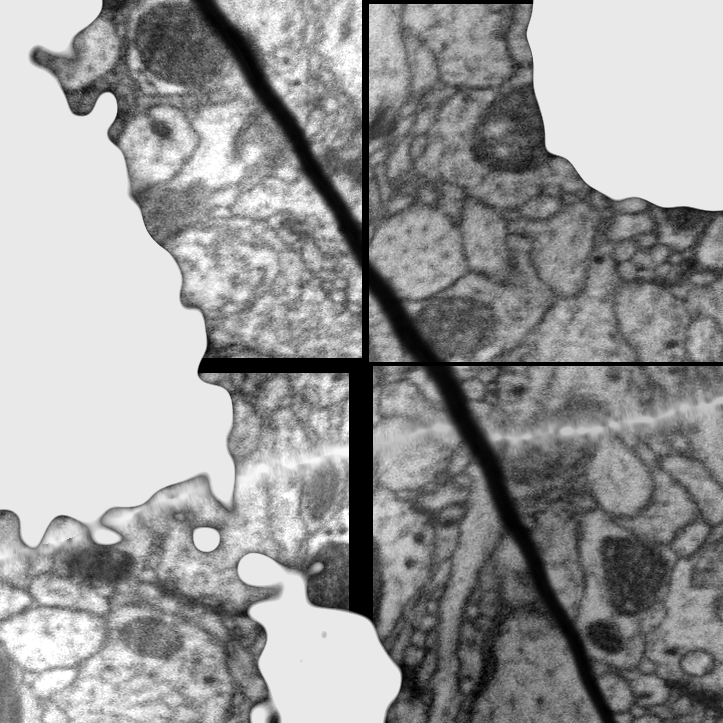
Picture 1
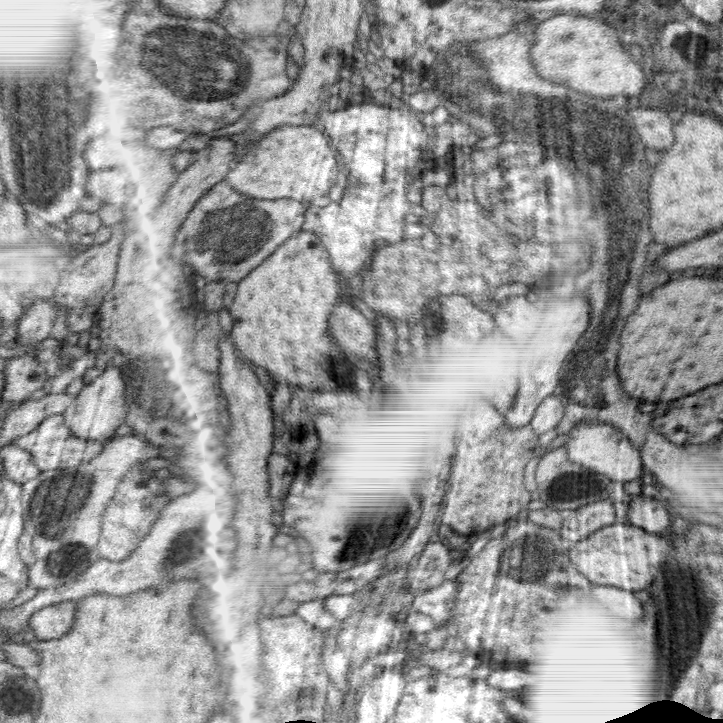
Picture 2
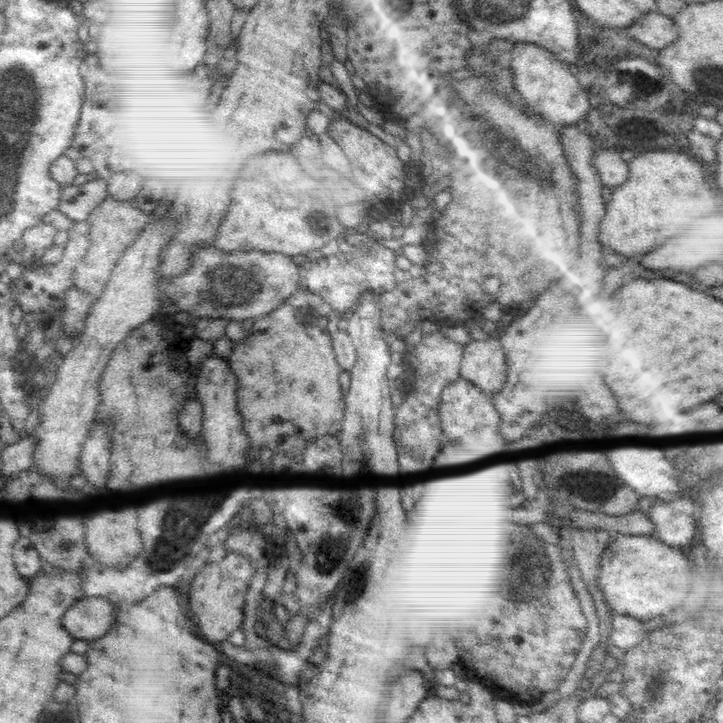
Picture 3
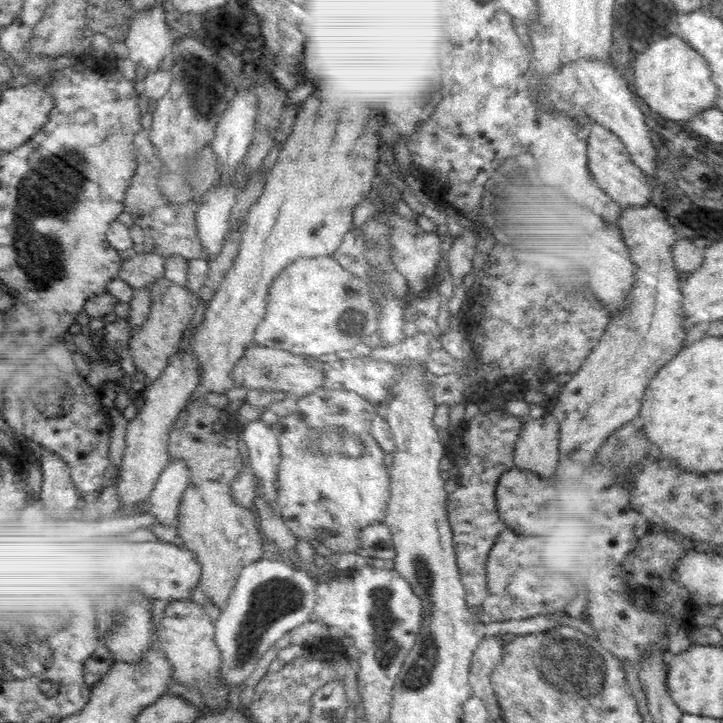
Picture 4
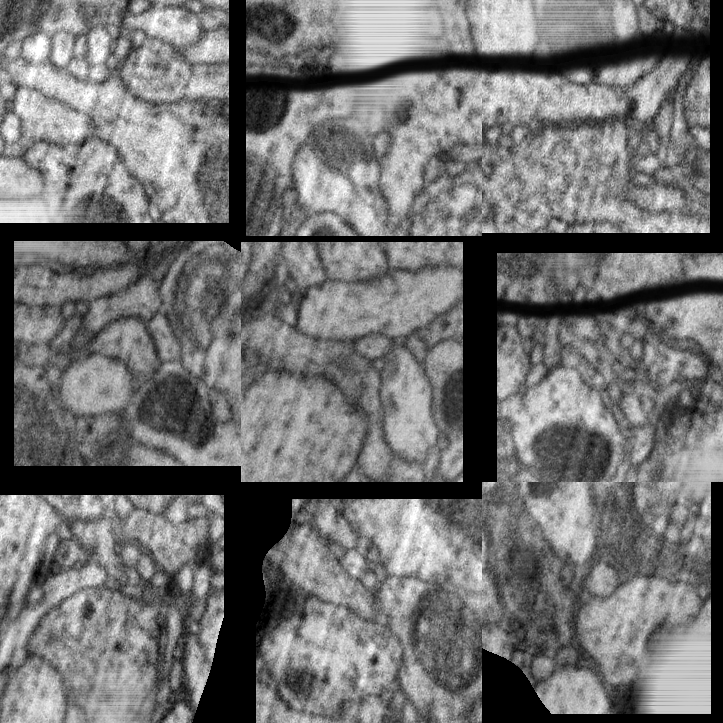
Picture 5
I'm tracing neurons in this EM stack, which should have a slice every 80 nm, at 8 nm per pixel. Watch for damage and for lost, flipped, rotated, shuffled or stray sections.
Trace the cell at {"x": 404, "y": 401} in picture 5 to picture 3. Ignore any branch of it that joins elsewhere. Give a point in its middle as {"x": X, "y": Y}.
{"x": 645, "y": 468}

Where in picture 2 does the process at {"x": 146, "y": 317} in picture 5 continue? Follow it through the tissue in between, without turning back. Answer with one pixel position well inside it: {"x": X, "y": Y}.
{"x": 29, "y": 414}

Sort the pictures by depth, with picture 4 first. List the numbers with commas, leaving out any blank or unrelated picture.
4, 3, 2, 1, 5

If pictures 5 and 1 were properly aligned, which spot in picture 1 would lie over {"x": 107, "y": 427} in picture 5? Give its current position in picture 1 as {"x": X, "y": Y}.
{"x": 593, "y": 514}

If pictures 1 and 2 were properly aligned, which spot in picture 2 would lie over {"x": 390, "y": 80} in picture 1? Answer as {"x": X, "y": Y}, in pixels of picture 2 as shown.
{"x": 319, "y": 13}

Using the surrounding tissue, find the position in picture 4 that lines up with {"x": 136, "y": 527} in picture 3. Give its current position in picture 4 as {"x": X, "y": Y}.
{"x": 207, "y": 639}

